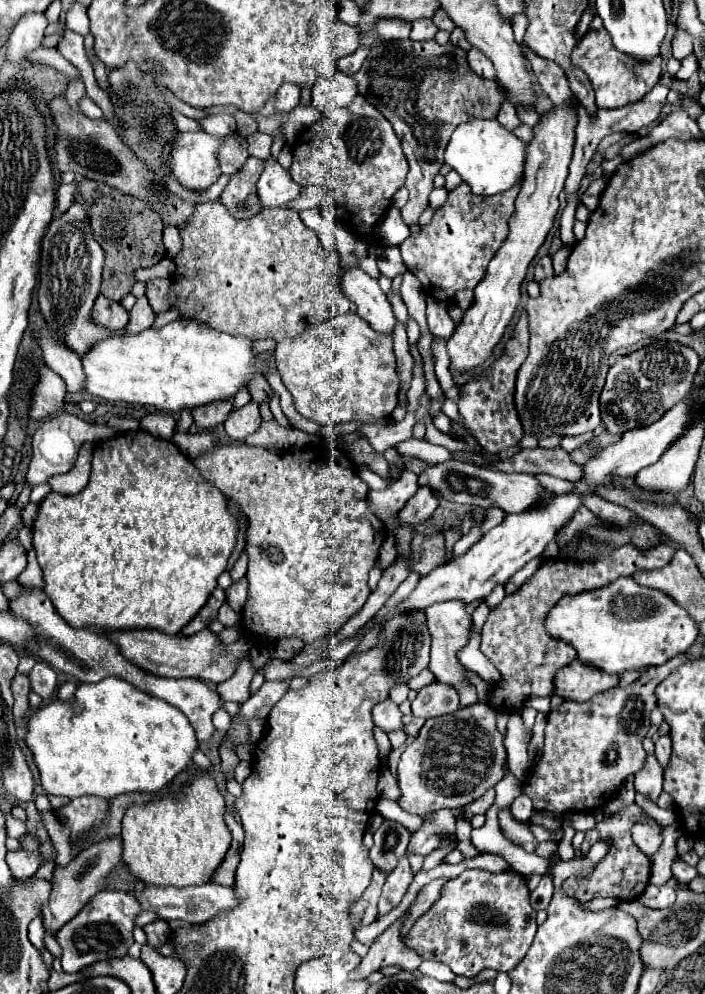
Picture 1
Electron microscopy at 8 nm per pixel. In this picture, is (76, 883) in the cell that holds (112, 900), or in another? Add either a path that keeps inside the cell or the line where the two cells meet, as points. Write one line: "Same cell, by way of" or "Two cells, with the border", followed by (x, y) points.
Two cells, with the border (54, 934), (59, 932), (59, 929), (66, 925), (67, 921), (73, 919), (97, 893), (108, 888)

